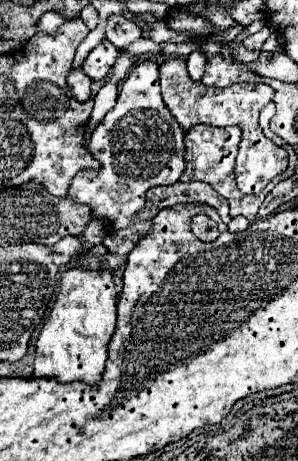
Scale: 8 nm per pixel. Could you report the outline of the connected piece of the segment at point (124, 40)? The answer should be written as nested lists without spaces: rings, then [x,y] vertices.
[[[109,16],[105,32],[115,46],[127,46],[141,38],[141,28],[123,16]]]

